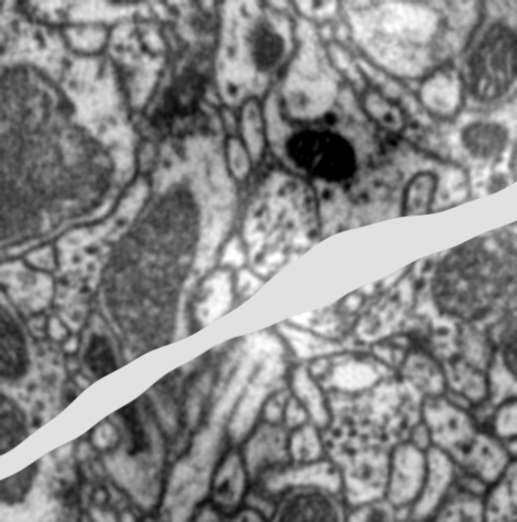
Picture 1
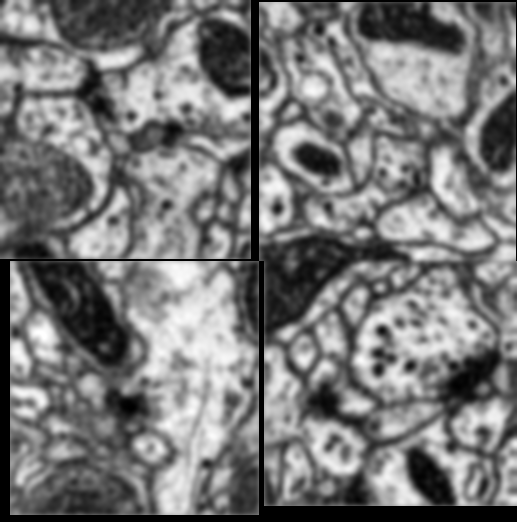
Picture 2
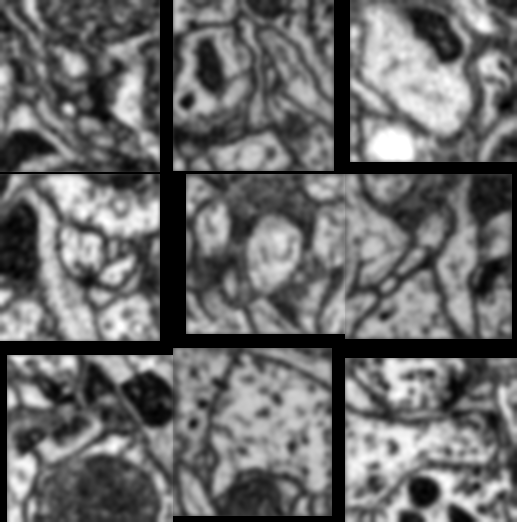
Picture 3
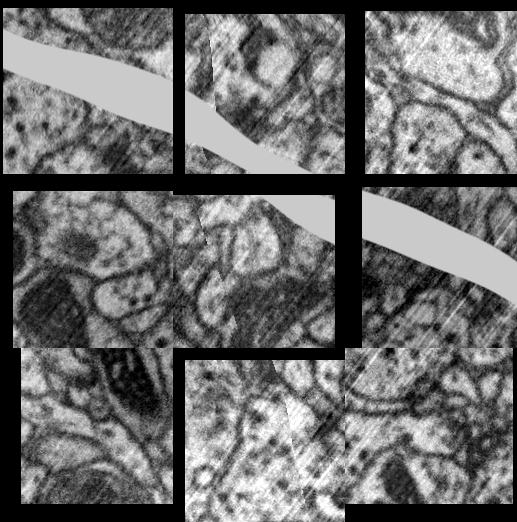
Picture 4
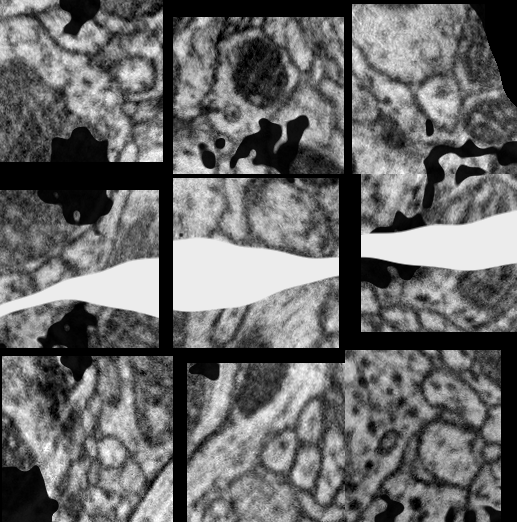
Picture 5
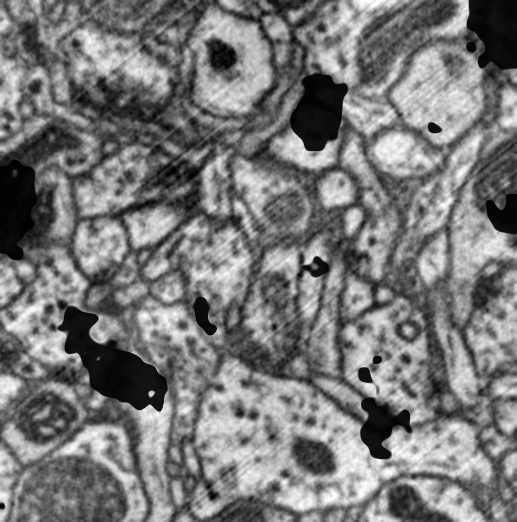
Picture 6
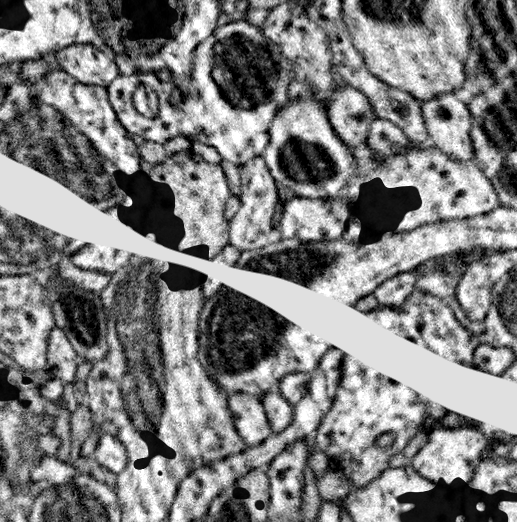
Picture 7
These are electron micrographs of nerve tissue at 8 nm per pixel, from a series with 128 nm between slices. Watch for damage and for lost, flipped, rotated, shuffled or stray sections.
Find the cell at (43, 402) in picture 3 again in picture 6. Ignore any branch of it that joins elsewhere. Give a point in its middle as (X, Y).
(0, 352)

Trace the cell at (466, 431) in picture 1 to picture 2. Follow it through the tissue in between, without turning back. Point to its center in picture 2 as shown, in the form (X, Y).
(477, 424)

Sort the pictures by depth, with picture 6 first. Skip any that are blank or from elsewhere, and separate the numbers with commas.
6, 3, 4, 2, 7, 5, 1

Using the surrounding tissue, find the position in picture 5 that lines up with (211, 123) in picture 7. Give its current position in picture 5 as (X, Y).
(213, 112)

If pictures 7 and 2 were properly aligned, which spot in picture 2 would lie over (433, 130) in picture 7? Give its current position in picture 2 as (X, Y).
(431, 152)

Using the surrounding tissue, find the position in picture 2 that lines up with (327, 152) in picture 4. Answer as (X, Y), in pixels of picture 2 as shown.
(318, 161)

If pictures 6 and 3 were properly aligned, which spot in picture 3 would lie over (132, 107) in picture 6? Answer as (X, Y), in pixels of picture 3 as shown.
(104, 112)

